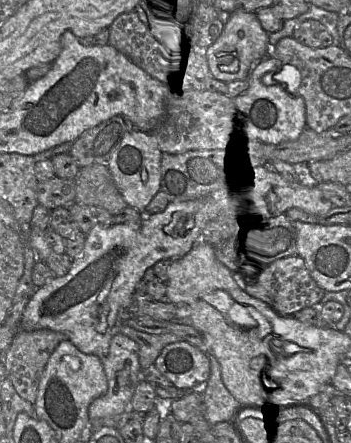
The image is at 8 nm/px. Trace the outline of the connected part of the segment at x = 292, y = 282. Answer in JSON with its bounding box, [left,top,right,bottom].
[255,255,325,315]

